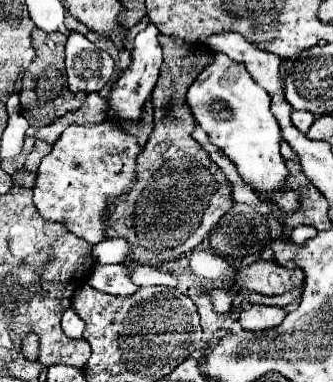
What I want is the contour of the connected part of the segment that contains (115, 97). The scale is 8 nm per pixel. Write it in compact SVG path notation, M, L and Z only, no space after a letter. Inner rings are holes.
M148 23L144 31L140 31L136 37L134 37L134 45L132 45L132 61L130 61L130 67L126 71L120 73L120 77L116 79L114 87L112 87L112 93L108 97L108 117L112 119L118 119L118 121L136 121L140 119L140 113L142 113L142 107L146 103L146 99L150 97L154 85L156 85L156 79L158 79L158 69L162 65L162 49L160 49L160 43L158 43L158 27L154 23Z

